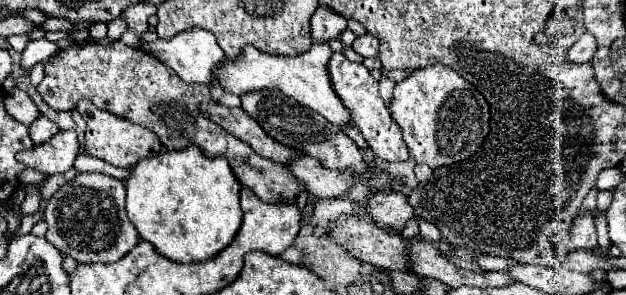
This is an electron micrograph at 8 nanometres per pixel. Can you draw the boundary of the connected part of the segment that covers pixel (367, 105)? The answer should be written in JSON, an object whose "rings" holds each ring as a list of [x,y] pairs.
{"rings":[[[332,53],[330,63],[328,63],[328,73],[330,73],[330,83],[344,103],[344,107],[350,111],[352,123],[362,131],[368,147],[374,151],[374,155],[382,161],[406,161],[408,147],[402,141],[400,127],[392,121],[390,111],[384,107],[384,101],[378,95],[378,81],[368,73],[368,69],[362,63],[352,63],[344,57],[344,53]]]}

